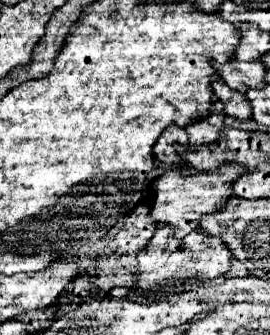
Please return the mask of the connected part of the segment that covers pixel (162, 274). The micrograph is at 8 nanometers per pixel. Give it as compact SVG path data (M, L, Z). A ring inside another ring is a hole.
M158 227L148 245L138 253L138 287L148 291L154 285L172 285L192 277L212 279L230 271L232 253L218 237L210 237L202 231L192 231L184 239L174 239L172 227Z

